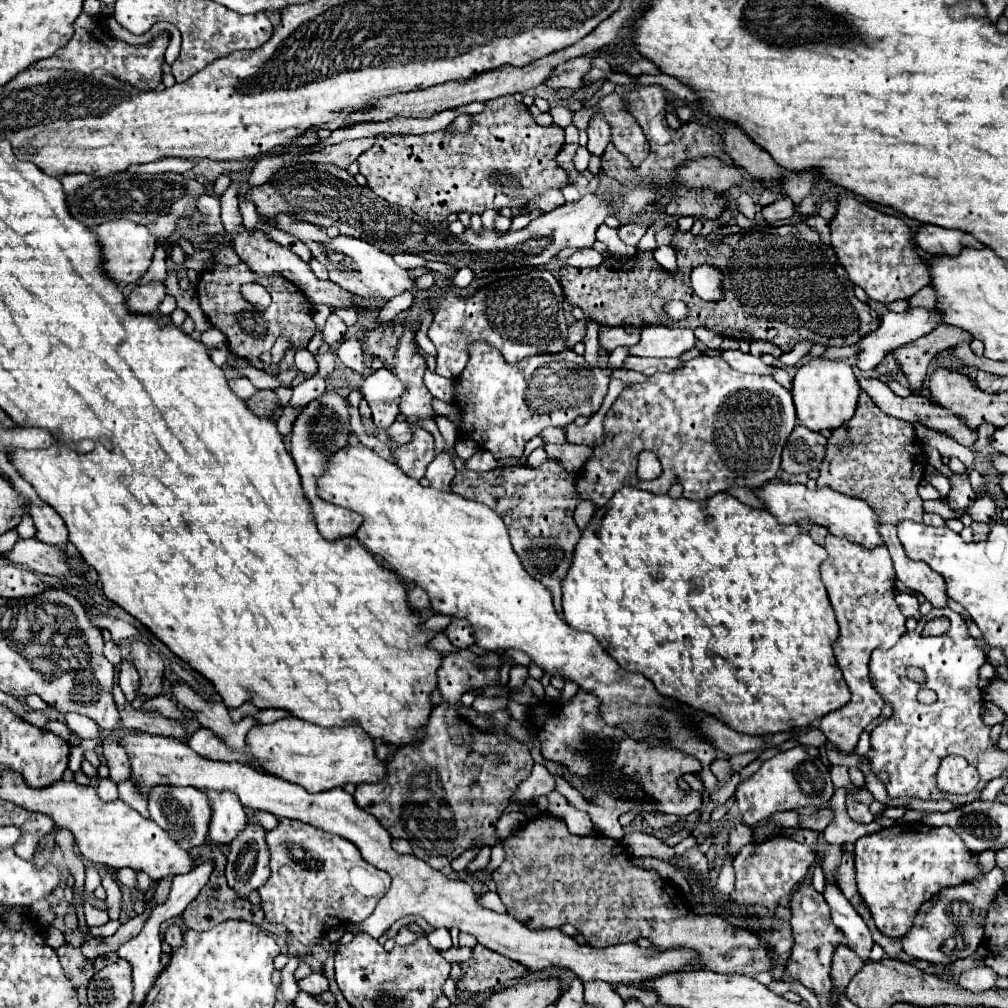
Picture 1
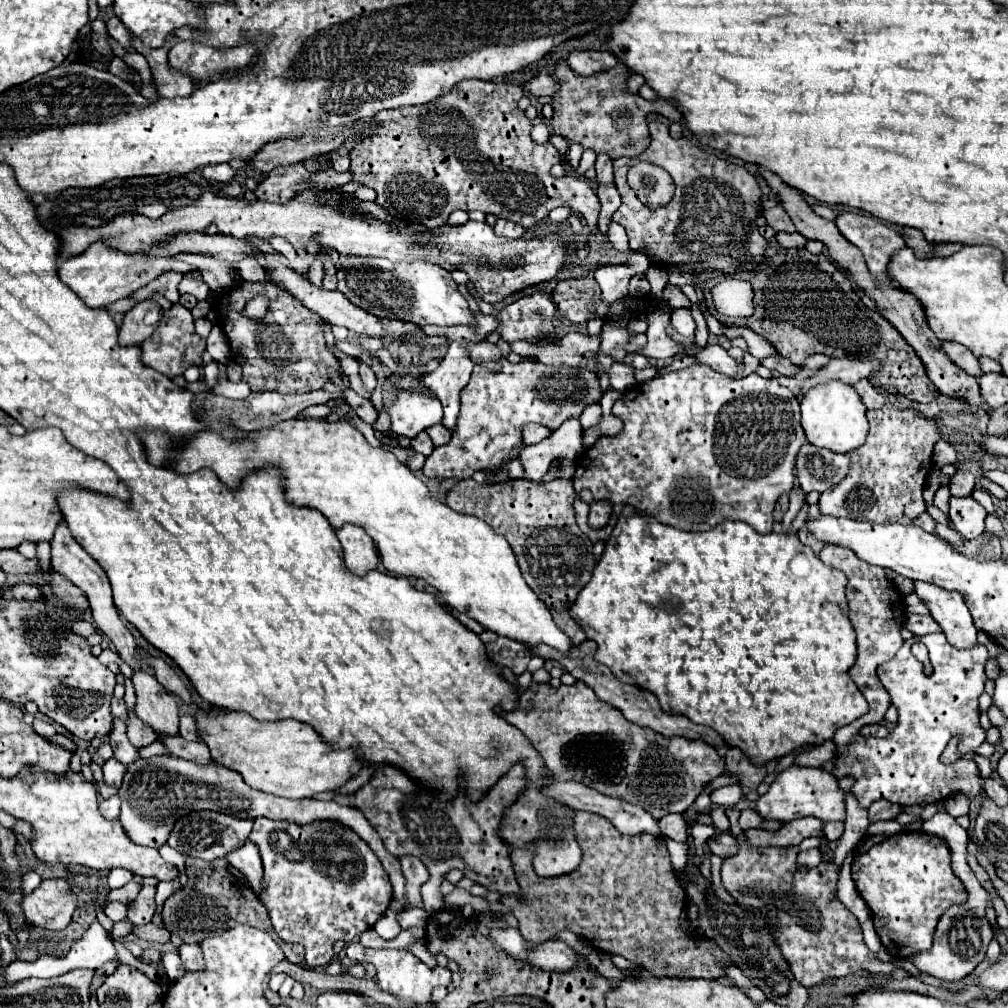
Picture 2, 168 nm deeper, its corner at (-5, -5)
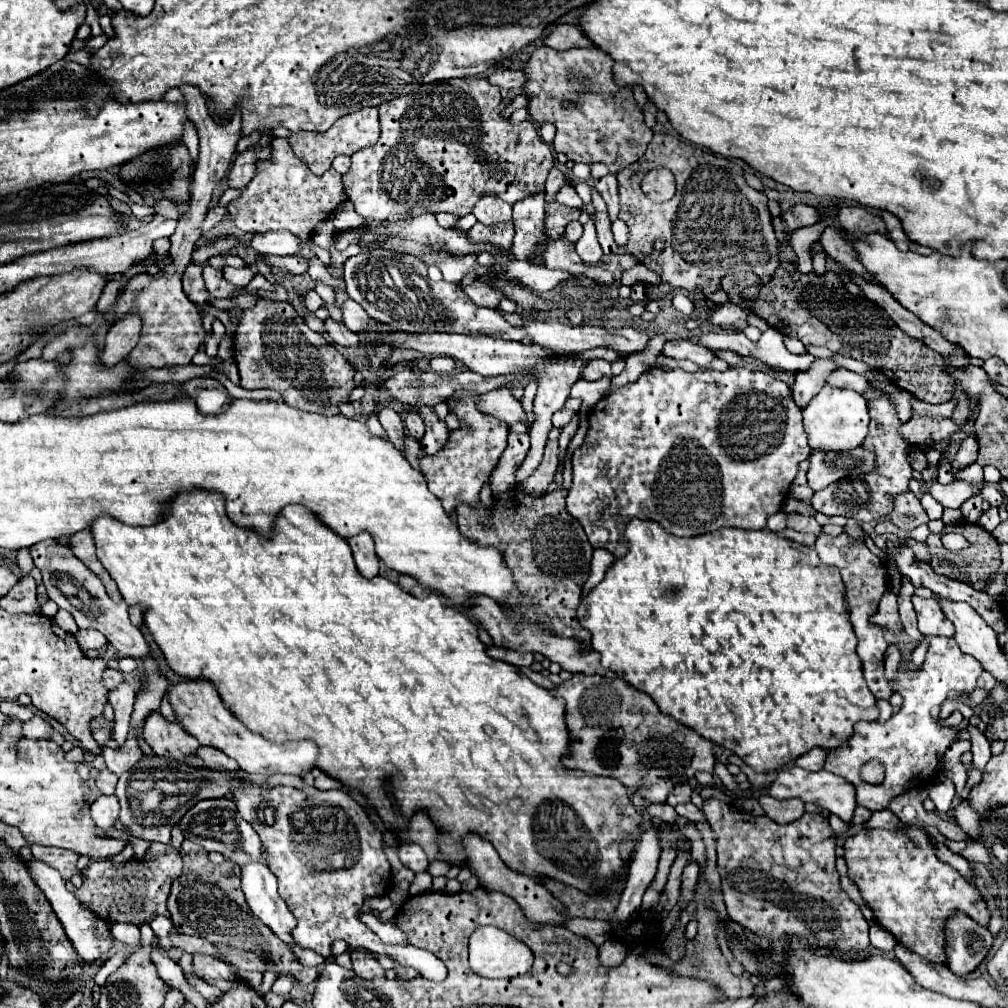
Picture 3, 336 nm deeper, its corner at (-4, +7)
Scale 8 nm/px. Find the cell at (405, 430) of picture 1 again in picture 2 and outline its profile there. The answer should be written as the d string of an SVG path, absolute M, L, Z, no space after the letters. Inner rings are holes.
M420 432L420 434L418 434L416 438L412 438L410 442L412 442L412 448L414 448L416 452L424 454L424 456L430 456L430 452L434 450L434 444L432 444L432 440L430 440L430 436L428 436L426 432Z

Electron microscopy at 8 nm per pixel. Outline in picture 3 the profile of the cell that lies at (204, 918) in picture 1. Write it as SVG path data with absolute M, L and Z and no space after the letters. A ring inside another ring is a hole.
M183 840L179 854L183 856L183 874L173 882L171 888L171 896L169 896L169 912L173 918L175 928L179 928L181 934L191 934L191 936L201 936L211 944L225 944L231 948L241 948L247 952L257 954L261 960L265 960L267 964L271 964L267 970L277 972L277 976L283 974L291 974L295 980L303 982L303 984L311 984L317 978L317 970L315 968L303 968L297 960L295 954L287 948L287 944L283 944L269 926L265 926L259 918L255 918L255 914L251 914L251 908L245 902L243 890L241 890L241 868L235 866L233 862L223 862L223 864L213 864L207 856L207 850L203 850L201 846L195 846L193 842Z

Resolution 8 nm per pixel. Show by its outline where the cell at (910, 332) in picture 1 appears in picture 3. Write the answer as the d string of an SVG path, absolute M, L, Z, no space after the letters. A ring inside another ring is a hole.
M819 358L811 366L811 370L797 374L795 386L793 386L793 400L801 410L807 406L807 402L811 402L811 398L815 398L815 394L823 386L827 374L831 374L835 368L837 368L835 362L831 362L827 358Z

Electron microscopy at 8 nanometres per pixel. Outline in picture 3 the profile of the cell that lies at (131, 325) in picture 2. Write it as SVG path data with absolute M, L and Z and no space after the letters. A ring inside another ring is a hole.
M129 314L127 318L115 322L107 332L105 348L101 354L101 364L111 368L129 356L141 336L141 318L137 314Z

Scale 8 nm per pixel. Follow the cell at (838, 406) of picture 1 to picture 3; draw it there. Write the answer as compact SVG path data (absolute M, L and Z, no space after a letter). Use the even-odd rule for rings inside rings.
M823 386L821 392L803 410L803 424L811 450L823 450L823 452L853 450L861 446L867 436L867 426L869 426L867 400L855 390L839 390Z

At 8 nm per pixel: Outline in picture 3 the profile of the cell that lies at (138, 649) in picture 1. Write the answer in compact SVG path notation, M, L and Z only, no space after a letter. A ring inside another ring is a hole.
M159 712L147 718L143 728L143 738L157 756L165 756L177 762L187 762L187 758L195 756L195 752L201 746L177 722L163 720Z

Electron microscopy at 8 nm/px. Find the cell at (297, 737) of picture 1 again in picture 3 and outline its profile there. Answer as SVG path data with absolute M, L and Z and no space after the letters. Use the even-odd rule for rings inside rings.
M183 680L167 690L167 700L177 716L177 722L187 730L187 734L195 736L201 746L213 746L225 752L229 758L237 760L241 770L251 774L273 772L273 774L295 774L301 776L313 770L319 748L311 740L301 742L285 742L281 746L265 740L263 736L253 734L247 730L221 702L217 690L207 680Z

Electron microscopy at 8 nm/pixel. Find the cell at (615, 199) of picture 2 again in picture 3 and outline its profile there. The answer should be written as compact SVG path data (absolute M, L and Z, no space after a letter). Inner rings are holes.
M615 220L615 222L611 224L611 228L613 228L613 234L615 234L615 242L619 244L619 248L623 248L623 246L627 244L627 240L629 240L629 230L627 230L627 226L625 226L621 220Z

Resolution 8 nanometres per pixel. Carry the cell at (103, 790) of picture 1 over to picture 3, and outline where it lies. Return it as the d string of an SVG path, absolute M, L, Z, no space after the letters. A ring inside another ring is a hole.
M99 796L93 804L91 804L91 818L93 818L93 822L97 824L97 826L101 826L101 828L105 828L111 836L115 836L115 838L123 838L125 834L121 834L121 832L117 832L115 828L113 828L113 822L117 820L117 816L119 816L119 800L117 800L117 796Z

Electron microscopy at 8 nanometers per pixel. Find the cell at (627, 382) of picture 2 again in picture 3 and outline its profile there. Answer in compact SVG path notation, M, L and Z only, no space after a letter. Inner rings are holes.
M591 360L591 362L587 362L587 366L581 372L581 378L583 380L589 380L589 382L599 380L603 376L611 376L609 362L605 362L605 360Z

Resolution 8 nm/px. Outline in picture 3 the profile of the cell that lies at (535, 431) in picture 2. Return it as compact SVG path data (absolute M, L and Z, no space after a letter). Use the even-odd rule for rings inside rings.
M497 388L497 390L483 394L479 398L479 410L483 410L483 414L491 414L491 416L507 422L509 426L513 426L519 420L527 422L527 414L525 414L521 402L515 400L507 388Z

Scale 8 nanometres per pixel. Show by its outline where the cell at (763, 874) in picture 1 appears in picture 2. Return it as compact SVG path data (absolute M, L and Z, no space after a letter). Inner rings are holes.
M810 848L810 850L804 850L804 852L798 854L796 864L798 864L798 866L806 866L806 868L814 868L814 866L820 864L820 860L822 860L820 850L818 850L818 848Z

